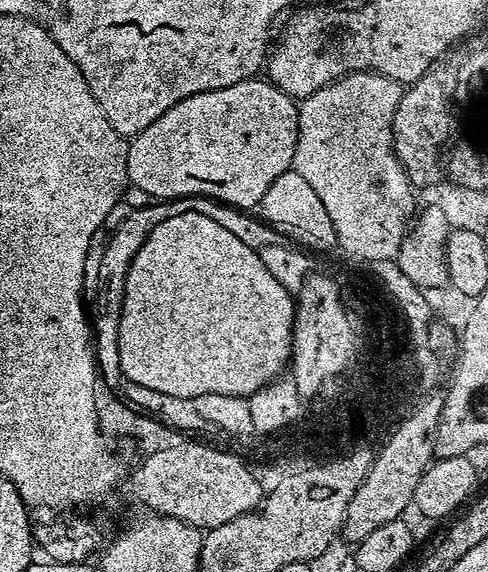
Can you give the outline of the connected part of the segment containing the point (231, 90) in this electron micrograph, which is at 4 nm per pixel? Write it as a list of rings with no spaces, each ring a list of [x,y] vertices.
[[[255,77],[253,79],[245,79],[244,81],[240,81],[236,85],[228,85],[224,89],[212,89],[211,91],[205,91],[204,93],[196,93],[192,97],[184,97],[184,101],[180,101],[176,105],[172,105],[169,109],[164,112],[160,117],[156,117],[156,121],[152,121],[144,128],[138,135],[133,136],[129,140],[128,146],[125,148],[126,152],[126,178],[128,180],[129,186],[139,187],[140,190],[143,191],[144,194],[150,195],[146,197],[153,197],[158,201],[177,201],[181,199],[183,196],[206,196],[209,199],[218,200],[220,203],[229,204],[232,207],[241,208],[241,209],[250,209],[255,206],[255,203],[260,198],[261,193],[265,189],[267,189],[268,185],[279,177],[282,173],[284,173],[291,166],[292,158],[294,155],[294,141],[297,135],[297,120],[298,120],[298,107],[296,106],[295,100],[291,99],[290,96],[283,94],[281,90],[274,84],[270,83],[270,81],[264,77]]]

